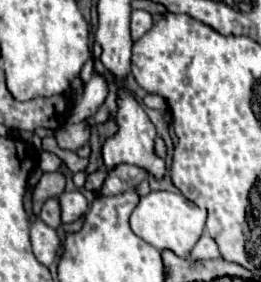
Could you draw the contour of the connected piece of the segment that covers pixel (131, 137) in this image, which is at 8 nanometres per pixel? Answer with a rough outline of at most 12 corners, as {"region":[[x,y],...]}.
{"region":[[126,91],[118,133],[104,143],[108,169],[130,163],[154,177],[166,173],[154,155],[156,131]]}

